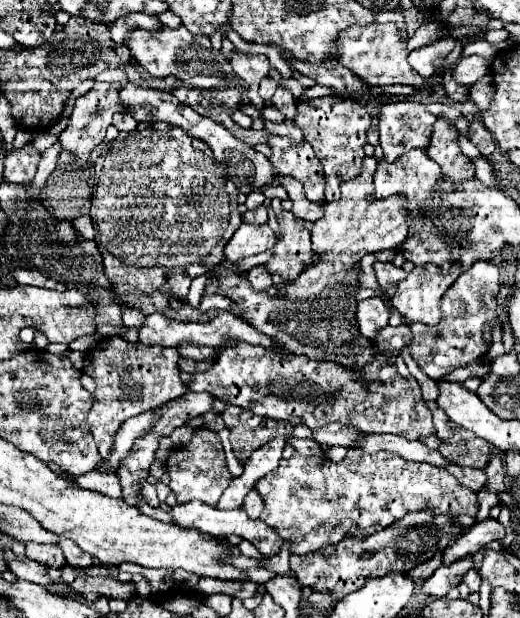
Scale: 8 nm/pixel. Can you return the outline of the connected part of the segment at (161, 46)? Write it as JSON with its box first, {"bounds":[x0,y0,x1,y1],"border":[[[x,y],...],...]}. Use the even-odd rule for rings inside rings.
{"bounds":[124,25,222,89],"border":[[[180,25],[178,29],[164,27],[160,31],[134,29],[124,39],[124,45],[130,49],[134,63],[140,65],[148,77],[174,75],[174,77],[182,79],[186,85],[194,85],[194,87],[200,87],[200,89],[212,89],[212,87],[220,85],[220,81],[222,81],[216,75],[216,71],[208,69],[210,65],[220,63],[222,55],[212,49],[208,37],[192,35],[192,33],[188,33],[188,29],[184,29],[184,25]]]}

